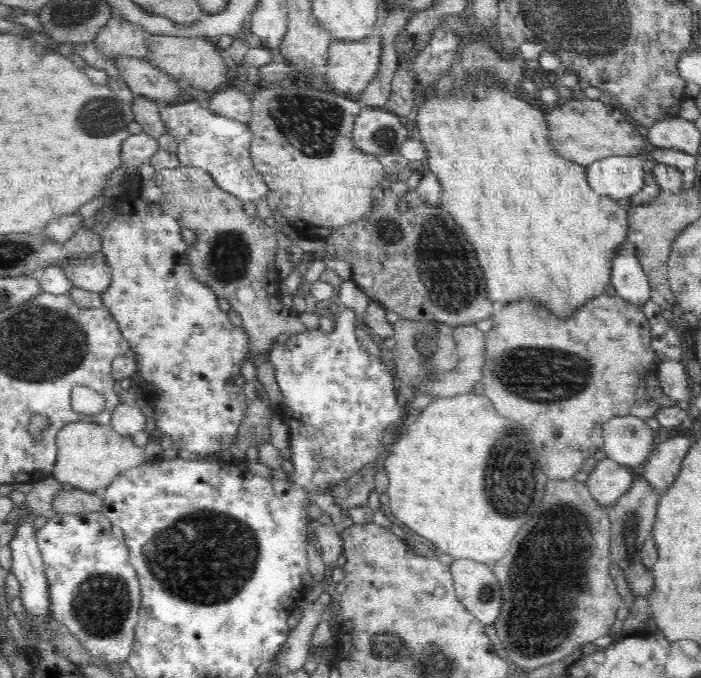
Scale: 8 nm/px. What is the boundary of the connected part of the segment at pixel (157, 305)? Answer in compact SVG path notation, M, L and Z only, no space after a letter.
M142 132L140 134L131 134L123 143L120 148L120 159L122 164L120 167L125 168L125 174L123 181L121 182L125 196L122 196L118 202L116 201L121 194L116 196L112 201L114 209L118 208L118 216L112 216L110 218L103 218L100 222L90 227L94 233L98 233L100 241L102 241L101 252L106 256L107 266L111 269L111 284L106 292L102 293L103 306L110 312L112 319L116 321L116 325L120 328L123 337L130 343L132 355L135 357L137 373L140 376L141 381L145 384L143 398L148 404L148 408L154 412L153 417L156 418L157 428L160 428L164 434L168 434L174 442L174 446L177 449L188 450L188 452L194 452L197 455L210 455L213 452L223 452L227 455L227 450L236 442L236 436L238 436L238 430L244 414L246 414L248 400L244 394L242 388L238 388L234 384L228 382L228 378L235 377L240 374L240 366L242 362L246 362L252 355L250 354L250 339L248 339L248 333L238 326L233 326L230 322L227 314L224 314L218 307L218 298L213 295L212 290L204 284L196 283L196 279L193 278L193 271L189 266L188 259L186 259L186 242L182 239L180 233L181 226L174 218L167 218L162 213L159 213L154 206L140 202L138 196L136 196L136 188L139 186L139 171L138 167L142 164L150 164L152 156L158 150L158 141L154 137Z

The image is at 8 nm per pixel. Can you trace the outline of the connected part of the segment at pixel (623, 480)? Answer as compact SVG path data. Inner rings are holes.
M606 457L597 461L586 483L597 502L608 508L628 492L635 476L636 470Z

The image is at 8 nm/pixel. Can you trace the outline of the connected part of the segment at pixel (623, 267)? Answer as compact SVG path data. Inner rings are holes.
M628 241L622 242L617 258L612 264L611 284L617 296L637 305L651 300L651 289L635 247Z

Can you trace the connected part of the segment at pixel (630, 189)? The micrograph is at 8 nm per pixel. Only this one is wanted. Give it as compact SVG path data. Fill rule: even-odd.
M611 156L585 167L590 188L615 201L633 197L644 186L648 165L641 156Z

